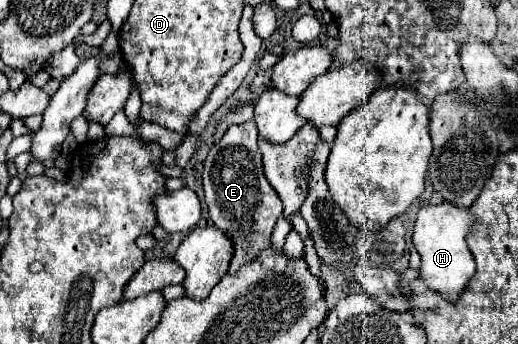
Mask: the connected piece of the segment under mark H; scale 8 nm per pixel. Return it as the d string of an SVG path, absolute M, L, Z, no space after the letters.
M443 201L439 205L427 203L417 213L413 243L421 253L421 277L425 279L427 287L431 287L433 291L437 289L449 301L455 301L459 297L459 293L465 289L465 283L469 283L475 273L473 255L465 241L467 235L473 233L475 223L477 219L469 207L463 209L449 201Z

